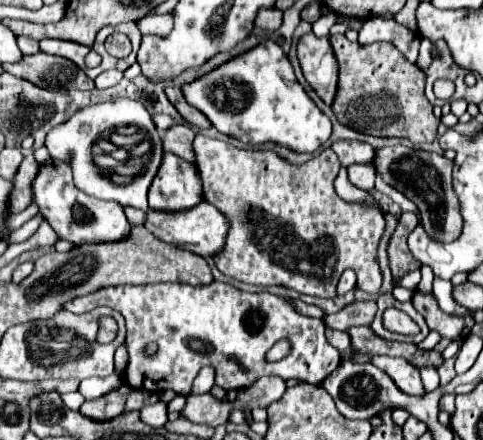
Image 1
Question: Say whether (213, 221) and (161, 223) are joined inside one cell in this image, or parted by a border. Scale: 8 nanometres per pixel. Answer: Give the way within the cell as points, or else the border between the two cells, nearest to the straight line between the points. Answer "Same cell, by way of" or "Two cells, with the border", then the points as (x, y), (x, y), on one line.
Same cell, by way of (188, 235)

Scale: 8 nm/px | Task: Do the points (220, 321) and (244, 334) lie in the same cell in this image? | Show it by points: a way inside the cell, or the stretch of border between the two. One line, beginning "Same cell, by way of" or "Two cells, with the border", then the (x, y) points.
Same cell, by way of (224, 338)

